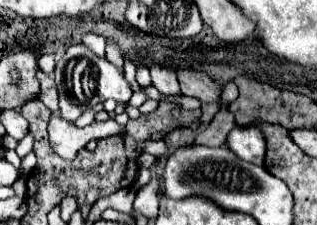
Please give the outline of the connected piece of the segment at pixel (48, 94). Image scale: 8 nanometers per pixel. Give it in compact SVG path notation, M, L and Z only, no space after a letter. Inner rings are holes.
M39 71L39 75L37 75L37 79L39 79L39 83L41 83L39 99L41 99L53 113L57 113L57 109L59 109L59 105L57 105L57 87L55 87L53 79L51 79L49 75L41 73L41 71Z

